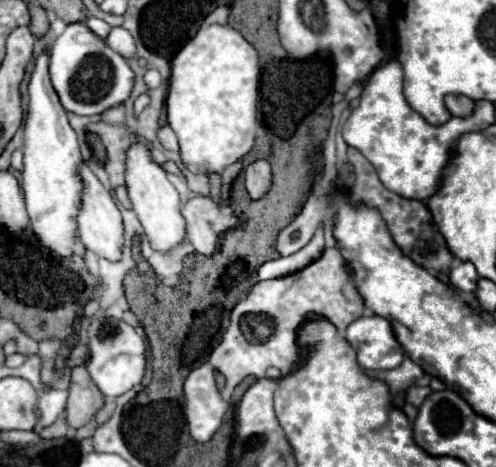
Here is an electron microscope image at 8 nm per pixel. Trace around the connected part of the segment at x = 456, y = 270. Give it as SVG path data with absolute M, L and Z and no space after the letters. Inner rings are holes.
M457 262L449 272L449 280L457 292L469 294L469 292L475 292L479 274L471 262Z

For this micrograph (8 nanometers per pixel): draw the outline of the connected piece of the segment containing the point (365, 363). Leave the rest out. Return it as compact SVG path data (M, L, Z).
M365 314L355 320L347 328L345 338L355 348L357 362L365 370L397 368L405 358L391 322L377 314Z

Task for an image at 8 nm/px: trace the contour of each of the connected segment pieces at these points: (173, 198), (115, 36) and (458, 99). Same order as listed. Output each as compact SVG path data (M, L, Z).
M133 142L125 152L125 186L135 214L139 216L145 234L155 250L167 252L185 238L185 226L179 208L179 194L167 180L167 172L153 160L145 142Z
M111 28L109 36L107 36L107 44L113 50L119 50L119 54L123 54L123 58L135 56L135 42L125 28Z
M447 94L445 106L453 116L467 116L473 110L473 100L463 94Z

